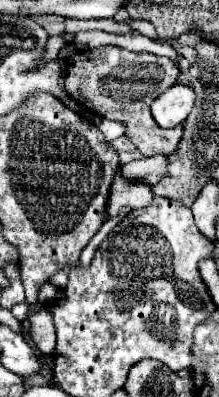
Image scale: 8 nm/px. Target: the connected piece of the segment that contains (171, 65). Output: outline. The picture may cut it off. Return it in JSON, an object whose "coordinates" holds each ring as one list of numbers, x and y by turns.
{"coordinates":[[101,46,85,52,77,52,67,60,65,66,65,90,83,108,107,120,121,120,127,124,127,134,143,156,171,154,181,136,183,124,173,130,163,130,155,124,151,116,151,102,175,84,179,76,179,66,171,58,131,52,119,46]]}

